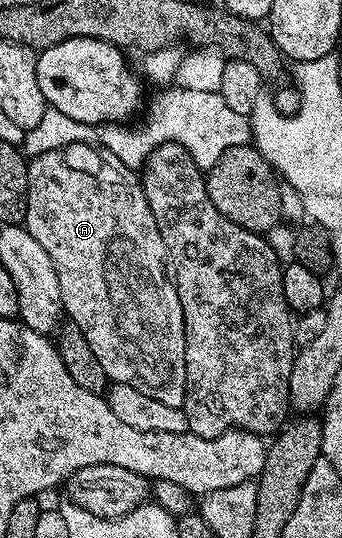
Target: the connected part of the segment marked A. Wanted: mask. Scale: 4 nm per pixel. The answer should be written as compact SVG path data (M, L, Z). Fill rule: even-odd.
M72 143L68 147L44 151L39 157L31 157L28 161L28 211L24 228L30 232L32 239L36 239L36 243L40 243L40 247L44 247L44 251L48 251L52 267L56 267L56 279L60 279L60 295L65 316L76 327L80 327L84 339L88 339L88 347L92 347L96 359L100 359L100 364L104 366L107 378L115 385L128 383L128 387L136 387L136 391L144 391L144 395L152 395L152 399L168 403L168 407L183 408L186 404L184 315L178 298L178 286L175 285L171 270L168 268L166 244L160 235L160 227L156 227L156 219L142 190L139 174L126 166L119 157L93 143Z

